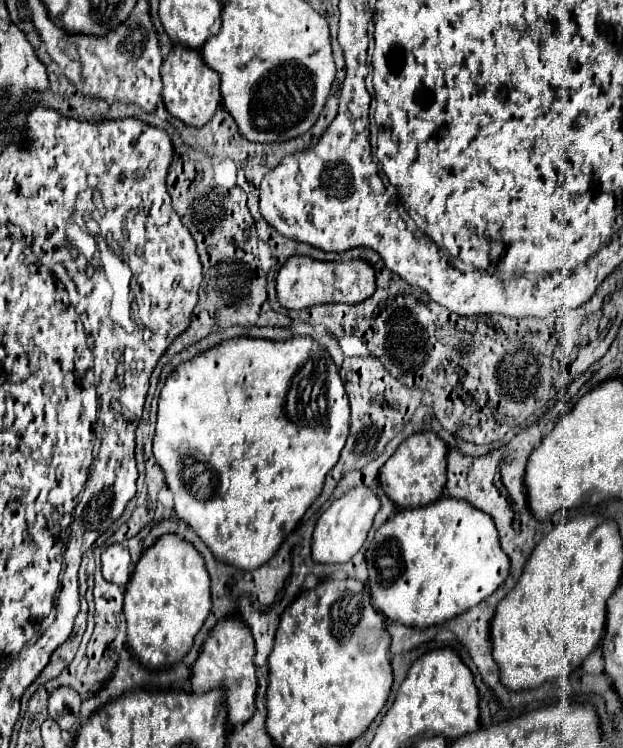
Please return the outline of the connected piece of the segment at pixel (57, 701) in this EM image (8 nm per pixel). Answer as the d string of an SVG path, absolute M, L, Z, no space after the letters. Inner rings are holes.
M58 687L48 699L48 713L60 725L62 731L70 731L78 723L80 695L70 687Z

